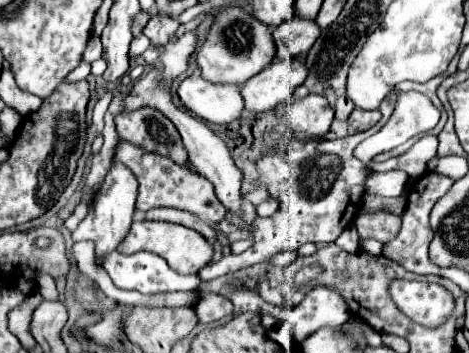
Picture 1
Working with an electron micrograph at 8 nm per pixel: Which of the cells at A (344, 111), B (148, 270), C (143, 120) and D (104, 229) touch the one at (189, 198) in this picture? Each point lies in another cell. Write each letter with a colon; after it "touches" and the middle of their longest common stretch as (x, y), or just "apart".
A: apart
B: apart
C: touches (157, 152)
D: touches (135, 179)

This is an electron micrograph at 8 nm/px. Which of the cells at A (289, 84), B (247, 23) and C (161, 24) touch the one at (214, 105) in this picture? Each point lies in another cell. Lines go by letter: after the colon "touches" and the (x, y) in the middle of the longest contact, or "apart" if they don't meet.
A: touches (242, 98)
B: touches (215, 82)
C: apart

